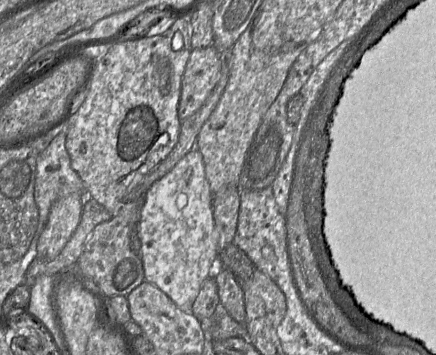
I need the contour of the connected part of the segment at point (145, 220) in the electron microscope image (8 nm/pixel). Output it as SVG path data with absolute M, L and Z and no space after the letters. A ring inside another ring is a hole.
M197 149L189 151L163 177L146 190L137 234L141 242L140 258L147 281L162 292L182 311L190 312L204 281L213 277L217 268L217 234L213 219L213 194L205 176L204 163Z

